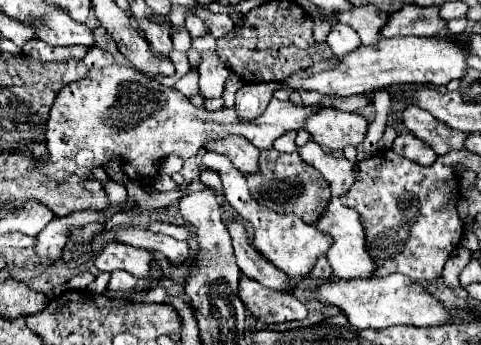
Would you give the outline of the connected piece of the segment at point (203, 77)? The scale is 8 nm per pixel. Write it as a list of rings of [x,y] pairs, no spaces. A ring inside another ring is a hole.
[[[202,52],[202,64],[198,66],[198,74],[200,74],[200,94],[206,100],[222,98],[230,70],[218,60],[216,52]]]

